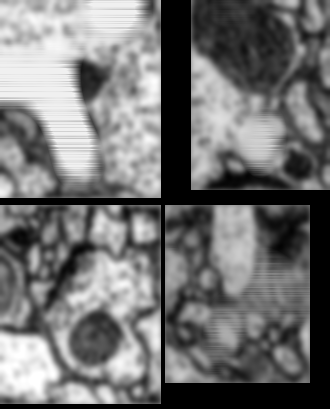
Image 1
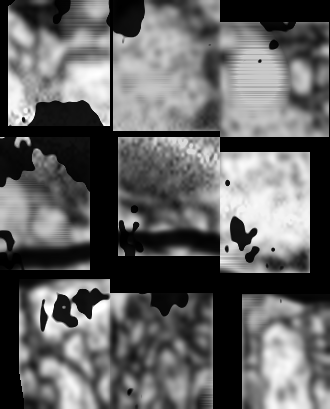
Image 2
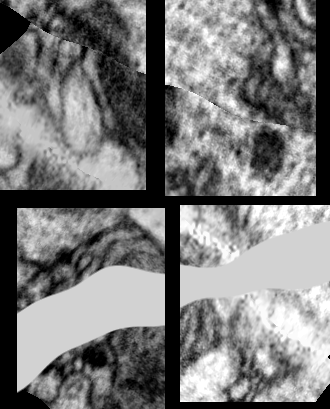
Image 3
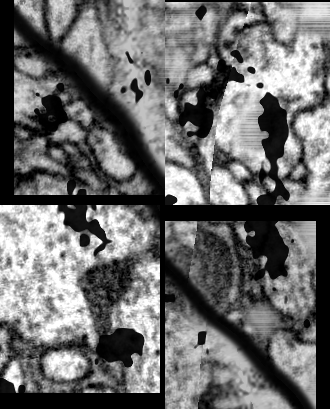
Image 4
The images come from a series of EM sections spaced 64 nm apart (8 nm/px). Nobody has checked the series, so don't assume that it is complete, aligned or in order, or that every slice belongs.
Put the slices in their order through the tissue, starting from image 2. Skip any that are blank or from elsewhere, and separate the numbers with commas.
2, 4, 1, 3

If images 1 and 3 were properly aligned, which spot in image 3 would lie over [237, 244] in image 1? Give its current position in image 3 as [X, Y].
[191, 393]

